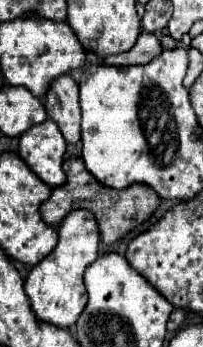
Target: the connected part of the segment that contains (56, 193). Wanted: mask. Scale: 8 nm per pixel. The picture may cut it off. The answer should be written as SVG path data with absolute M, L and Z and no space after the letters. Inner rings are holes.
M82 159L64 161L64 173L68 175L68 181L64 185L60 185L60 187L54 187L50 199L40 207L40 213L42 213L42 219L44 219L46 225L58 227L60 221L70 211L88 209L88 211L92 211L96 215L102 243L110 245L110 243L122 239L124 235L128 235L136 225L148 221L150 215L160 205L158 193L154 189L150 189L148 185L130 185L128 189L122 189L122 191L104 187L100 181L96 181L94 175L90 175L90 171L84 167Z

